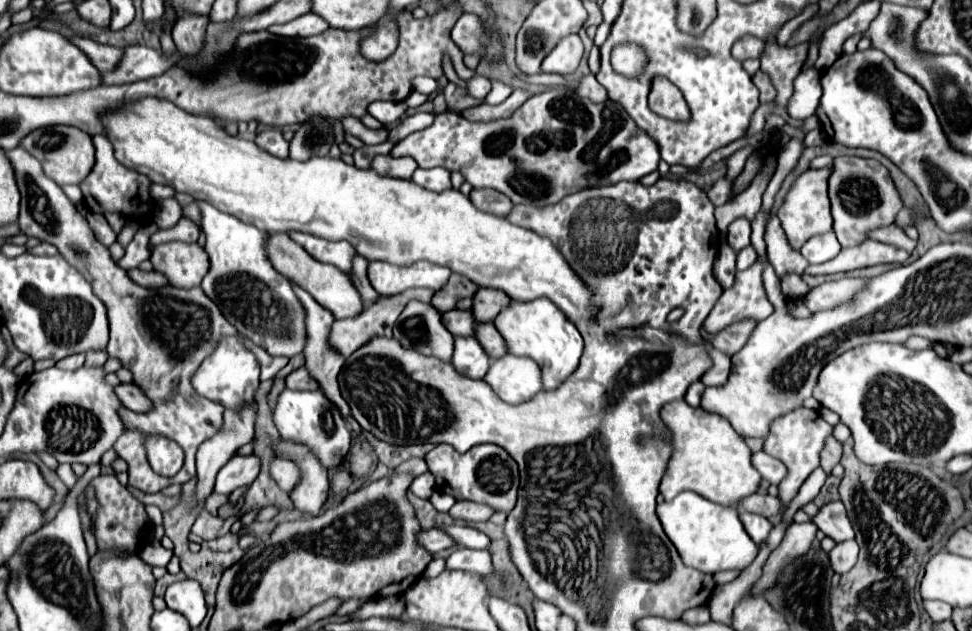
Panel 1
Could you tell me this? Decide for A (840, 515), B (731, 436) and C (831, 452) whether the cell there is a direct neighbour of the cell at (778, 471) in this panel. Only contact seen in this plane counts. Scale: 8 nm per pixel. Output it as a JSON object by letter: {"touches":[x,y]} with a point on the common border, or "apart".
{"A":"apart","B":{"touches":[754,466]},"C":"apart"}

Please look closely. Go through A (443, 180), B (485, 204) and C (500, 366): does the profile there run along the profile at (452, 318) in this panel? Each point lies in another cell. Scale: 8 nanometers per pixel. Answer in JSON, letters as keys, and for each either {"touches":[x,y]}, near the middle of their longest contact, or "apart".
{"A":"apart","B":"apart","C":"apart"}

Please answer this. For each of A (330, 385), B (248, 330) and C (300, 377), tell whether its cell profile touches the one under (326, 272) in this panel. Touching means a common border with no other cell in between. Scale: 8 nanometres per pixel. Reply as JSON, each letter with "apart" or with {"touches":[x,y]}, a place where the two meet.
{"A":{"touches":[316,300]},"B":{"touches":[272,264]},"C":"apart"}

